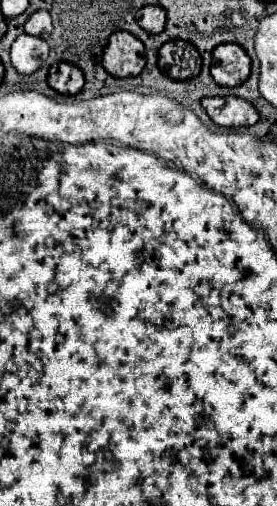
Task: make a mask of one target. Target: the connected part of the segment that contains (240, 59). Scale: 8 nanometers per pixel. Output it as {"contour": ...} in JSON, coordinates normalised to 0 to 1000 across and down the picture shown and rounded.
{"contour":[[[845,85],[787,89],[765,101],[765,152],[801,172],[859,172],[903,148],[895,105]]]}

